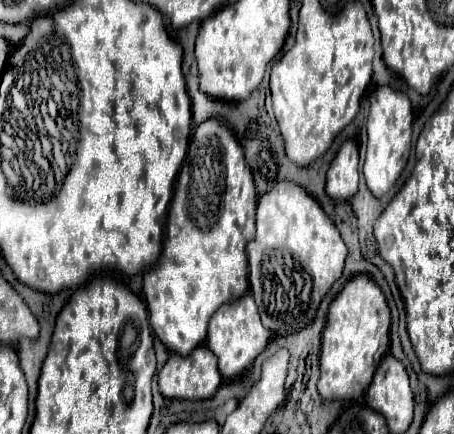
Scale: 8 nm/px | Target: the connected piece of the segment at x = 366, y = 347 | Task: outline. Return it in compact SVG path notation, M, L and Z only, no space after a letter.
M369 276L351 278L333 300L321 336L321 376L317 388L325 404L333 400L355 400L365 394L375 368L389 348L389 326L391 312L381 288Z

